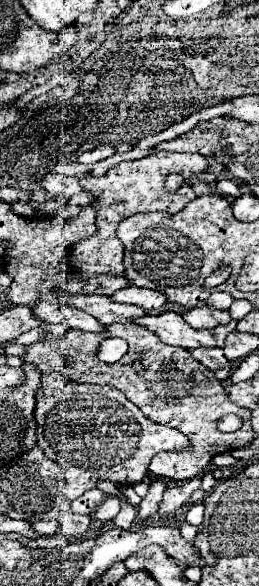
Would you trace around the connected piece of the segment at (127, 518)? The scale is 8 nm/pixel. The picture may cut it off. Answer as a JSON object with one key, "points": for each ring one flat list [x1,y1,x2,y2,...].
{"points":[[121,499,121,511,119,511,117,517,113,519,113,523,115,523,117,527,121,527,121,529,129,529,131,523,135,521,135,515,137,515,135,507,133,507,127,499]]}

